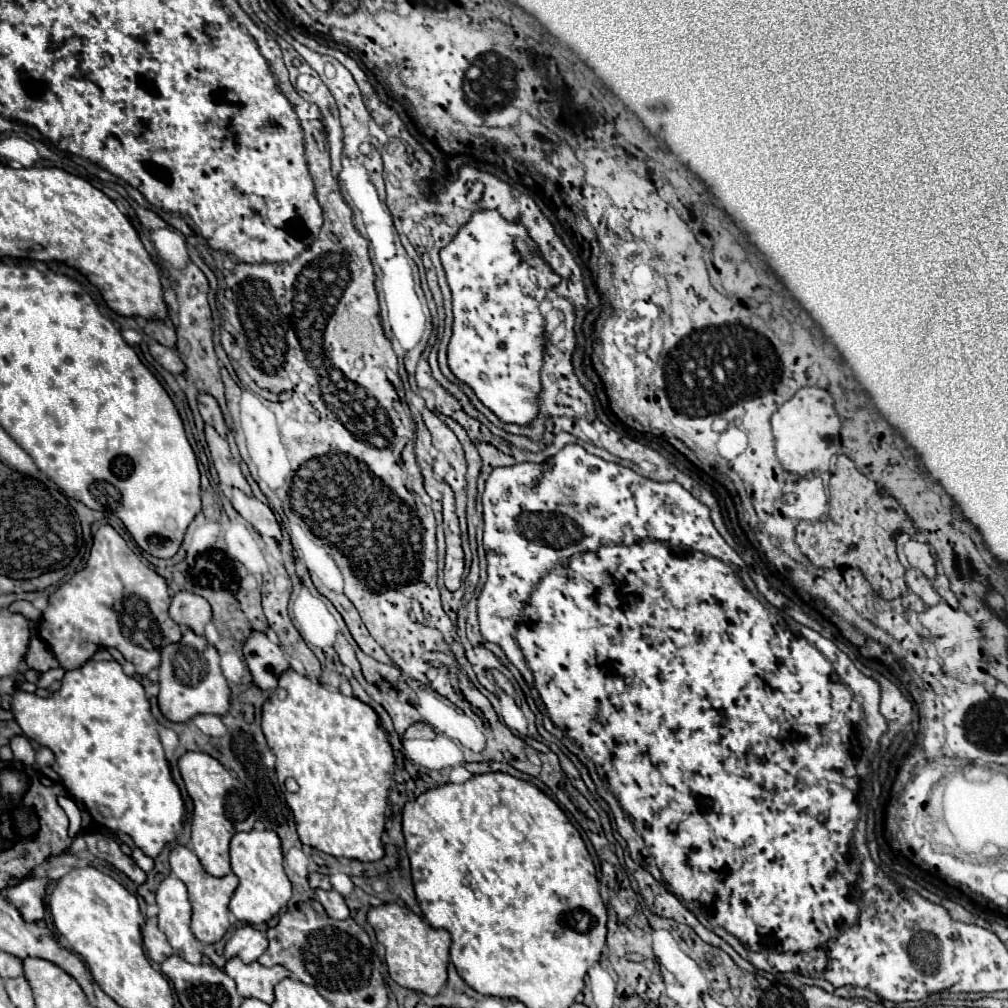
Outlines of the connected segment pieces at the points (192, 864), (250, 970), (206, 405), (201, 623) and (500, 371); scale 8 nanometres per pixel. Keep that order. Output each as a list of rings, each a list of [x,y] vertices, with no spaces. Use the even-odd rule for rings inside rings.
[[[177,846],[177,848],[171,852],[169,860],[171,860],[171,872],[173,872],[173,874],[187,886],[187,890],[189,890],[189,902],[191,902],[191,906],[193,906],[191,930],[193,930],[195,938],[197,938],[199,942],[203,942],[203,944],[215,944],[215,942],[219,942],[219,940],[225,936],[227,928],[229,928],[229,900],[231,900],[231,896],[233,896],[233,892],[235,892],[235,888],[237,888],[237,884],[239,884],[237,876],[235,876],[235,874],[227,874],[227,876],[223,876],[223,878],[209,876],[209,874],[203,870],[203,866],[201,866],[201,862],[197,860],[197,856],[195,856],[189,848],[185,848],[185,846]]]
[[[237,958],[227,962],[225,972],[227,972],[227,976],[231,976],[235,980],[237,992],[241,994],[241,998],[257,998],[265,1004],[273,1004],[273,1000],[275,1000],[273,986],[277,982],[281,982],[283,978],[291,976],[291,972],[287,968],[281,968],[281,966],[265,968],[257,962],[243,964]]]
[[[199,392],[197,396],[197,404],[199,404],[199,412],[203,416],[205,422],[213,424],[213,428],[225,438],[227,436],[227,426],[223,422],[223,414],[221,414],[221,408],[217,404],[217,400],[205,392]]]
[[[177,592],[169,606],[169,616],[187,628],[191,628],[195,634],[203,636],[205,624],[211,620],[211,608],[207,600],[201,600],[201,596],[191,592]]]
[[[475,212],[469,220],[469,224],[461,226],[459,234],[441,250],[441,262],[447,274],[447,282],[453,294],[453,314],[455,314],[455,322],[453,322],[453,336],[449,342],[449,368],[451,372],[465,384],[469,384],[475,394],[479,396],[479,400],[503,422],[513,422],[519,426],[529,424],[535,416],[537,416],[537,396],[541,392],[541,382],[539,382],[539,370],[541,370],[541,362],[543,362],[543,352],[545,352],[545,344],[543,344],[543,332],[545,332],[545,322],[543,316],[539,312],[539,302],[545,298],[545,294],[561,282],[561,278],[545,264],[545,260],[541,260],[541,254],[537,254],[537,246],[533,244],[533,240],[529,240],[525,226],[521,224],[509,224],[507,220],[501,220],[499,212]]]

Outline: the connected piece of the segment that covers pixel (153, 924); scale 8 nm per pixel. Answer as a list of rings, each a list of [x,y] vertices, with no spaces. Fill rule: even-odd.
[[[149,918],[143,930],[143,946],[149,954],[149,958],[157,964],[161,964],[163,960],[167,960],[173,950],[169,948],[169,942],[165,938],[165,934],[157,928],[157,918]]]

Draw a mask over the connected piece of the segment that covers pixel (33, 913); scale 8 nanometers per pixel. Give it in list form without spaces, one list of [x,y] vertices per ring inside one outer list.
[[[25,878],[21,884],[7,890],[9,902],[21,912],[25,922],[37,922],[45,916],[43,896],[45,896],[45,878]]]

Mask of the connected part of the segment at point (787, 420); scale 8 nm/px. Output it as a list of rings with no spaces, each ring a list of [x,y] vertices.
[[[801,388],[789,402],[785,402],[771,418],[775,434],[775,450],[783,470],[809,476],[827,472],[831,458],[839,452],[841,420],[833,408],[833,398],[821,388]]]

